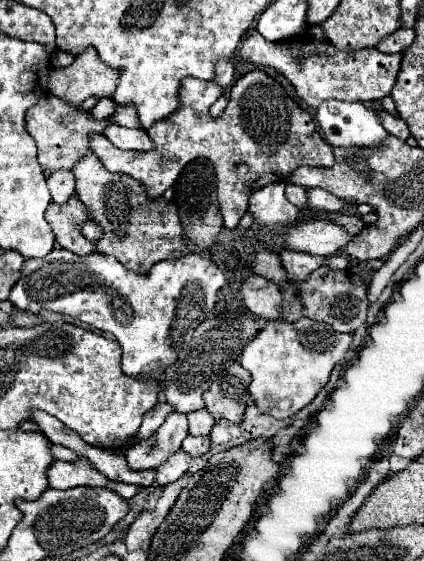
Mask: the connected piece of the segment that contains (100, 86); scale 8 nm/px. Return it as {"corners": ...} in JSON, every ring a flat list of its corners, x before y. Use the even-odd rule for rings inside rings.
{"corners":[[88,48,66,68,52,68,48,92,68,104,80,106,90,96,110,98,118,86,118,72,100,62,94,48]]}

